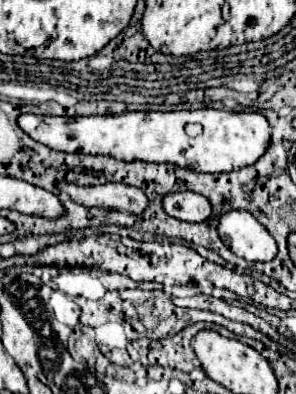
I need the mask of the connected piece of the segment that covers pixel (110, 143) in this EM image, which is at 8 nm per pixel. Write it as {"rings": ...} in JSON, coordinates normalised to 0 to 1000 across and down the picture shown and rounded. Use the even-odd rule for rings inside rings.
{"rings":[[[666,277],[666,282],[571,282],[571,287],[483,287],[436,282],[409,292],[307,292],[307,297],[152,297],[78,287],[57,302],[57,317],[118,358],[220,388],[307,388],[307,393],[375,393],[409,409],[490,409],[490,414],[584,414],[672,439],[760,439],[801,424],[855,419],[902,378],[916,322],[902,302],[875,287],[780,287],[733,277]],[[632,312],[679,312],[686,338],[672,348],[632,348],[618,322]]]}

